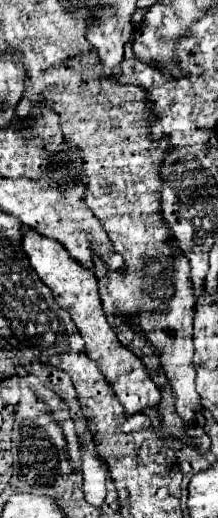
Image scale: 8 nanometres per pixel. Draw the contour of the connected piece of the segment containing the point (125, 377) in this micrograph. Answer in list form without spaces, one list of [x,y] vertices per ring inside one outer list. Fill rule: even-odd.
[[[29,229],[23,235],[21,247],[25,249],[29,263],[33,265],[39,279],[53,291],[57,305],[61,305],[61,309],[69,311],[69,315],[73,317],[73,323],[77,325],[79,335],[85,341],[87,355],[93,361],[97,361],[97,365],[101,367],[101,373],[105,373],[107,381],[113,385],[113,391],[121,401],[121,405],[125,407],[125,411],[133,415],[133,413],[141,413],[145,407],[155,407],[161,399],[161,391],[151,381],[151,375],[143,365],[143,361],[137,355],[133,355],[129,349],[125,349],[125,345],[121,345],[121,341],[115,337],[113,329],[109,327],[101,307],[97,277],[93,269],[85,269],[83,265],[77,265],[77,261],[73,261],[67,255],[67,249],[59,241],[41,237],[35,229]]]

